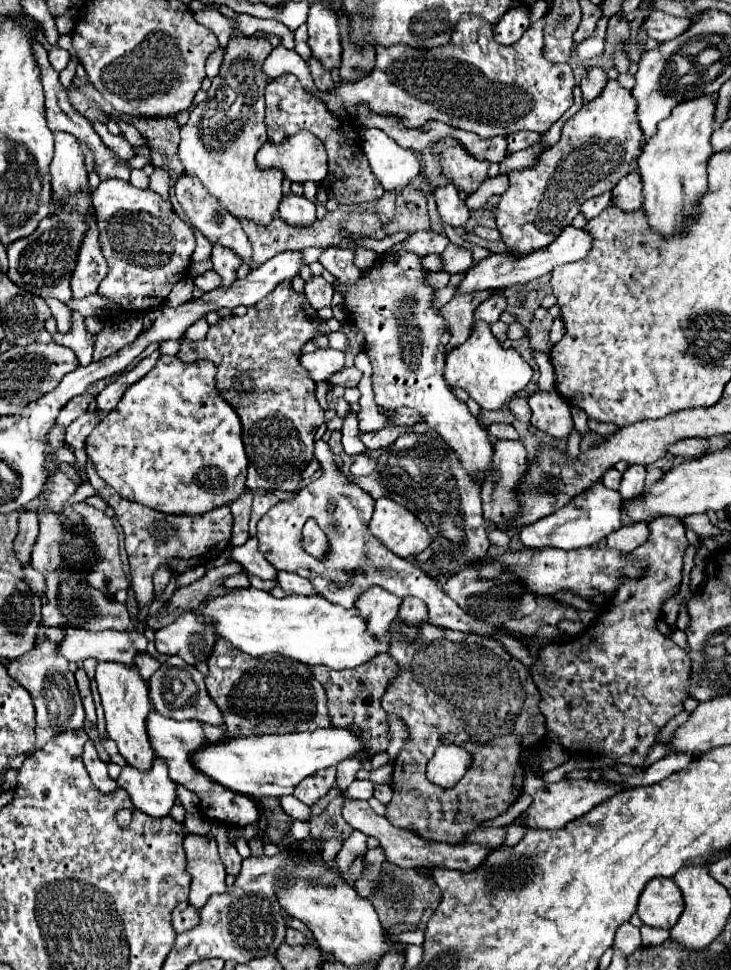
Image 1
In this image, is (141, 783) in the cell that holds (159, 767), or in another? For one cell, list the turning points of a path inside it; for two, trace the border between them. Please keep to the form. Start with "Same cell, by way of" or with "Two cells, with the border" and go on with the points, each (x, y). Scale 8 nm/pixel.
Same cell, by way of (151, 777)

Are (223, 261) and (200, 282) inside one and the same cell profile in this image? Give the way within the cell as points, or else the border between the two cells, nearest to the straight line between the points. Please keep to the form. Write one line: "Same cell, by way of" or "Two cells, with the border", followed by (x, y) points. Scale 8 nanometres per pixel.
Two cells, with the border (213, 269), (214, 272), (218, 274), (219, 279), (221, 279), (221, 285), (219, 285), (219, 287)

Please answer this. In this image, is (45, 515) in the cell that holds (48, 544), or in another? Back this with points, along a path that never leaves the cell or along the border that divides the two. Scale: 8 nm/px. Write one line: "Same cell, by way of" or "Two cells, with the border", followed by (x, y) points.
Same cell, by way of (50, 530)

